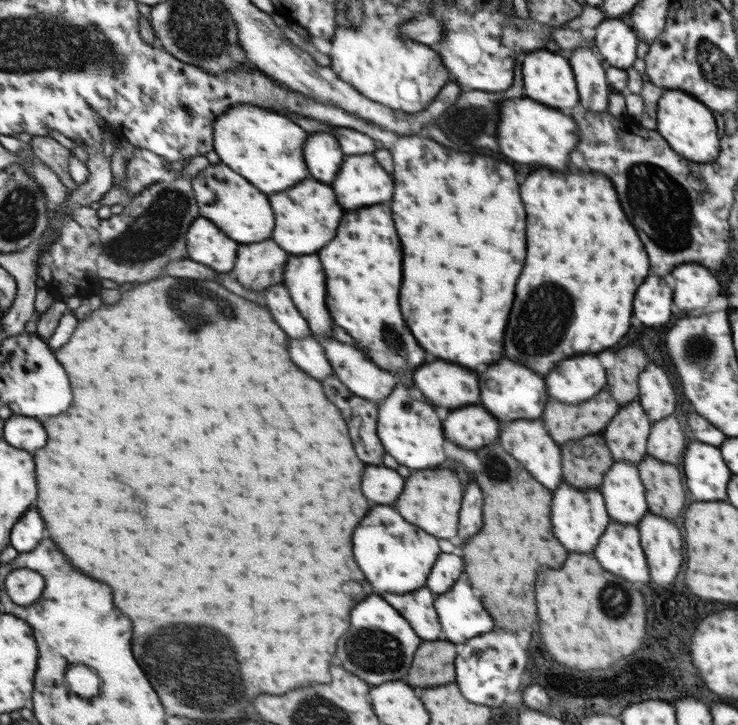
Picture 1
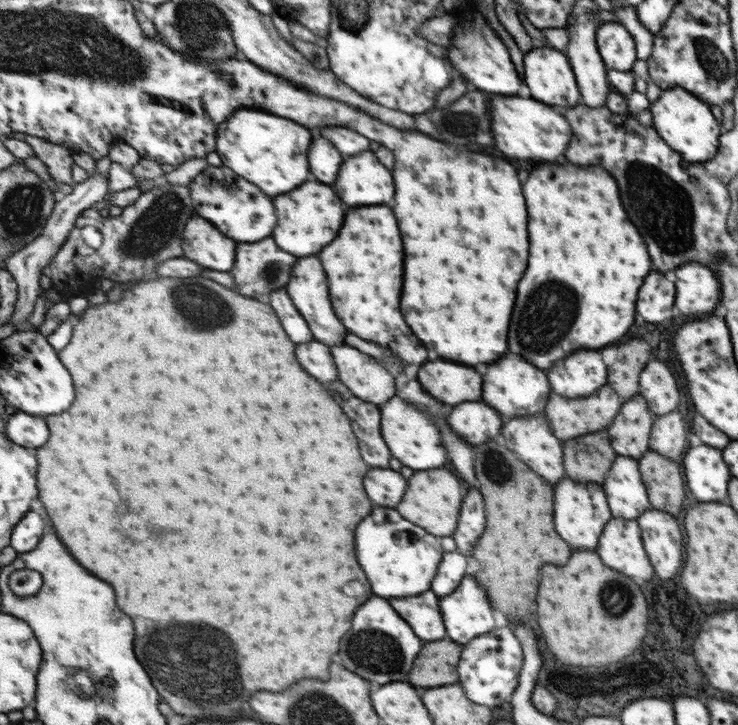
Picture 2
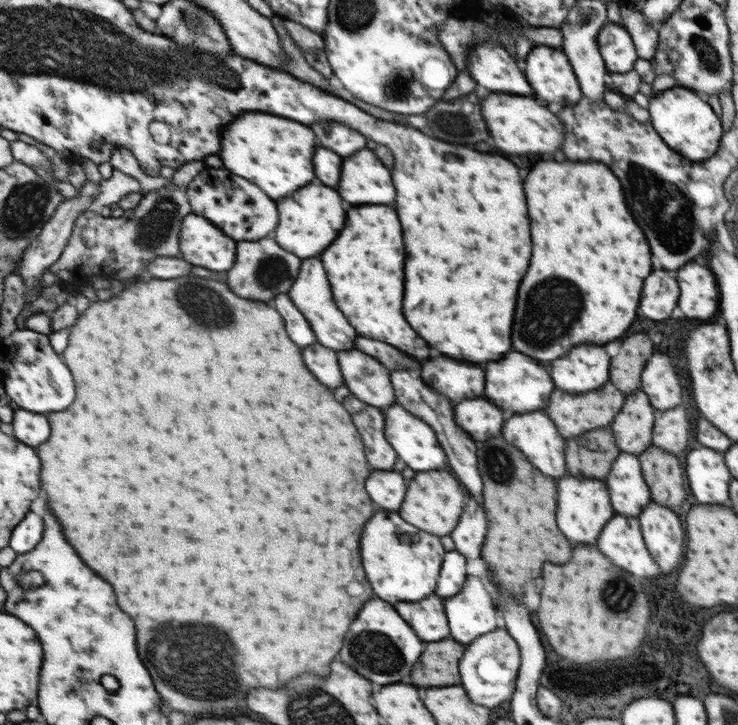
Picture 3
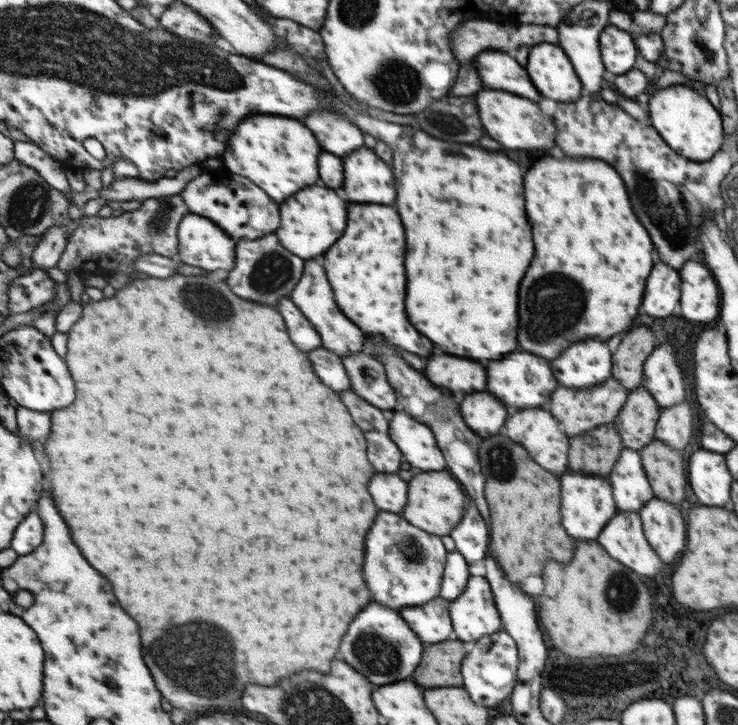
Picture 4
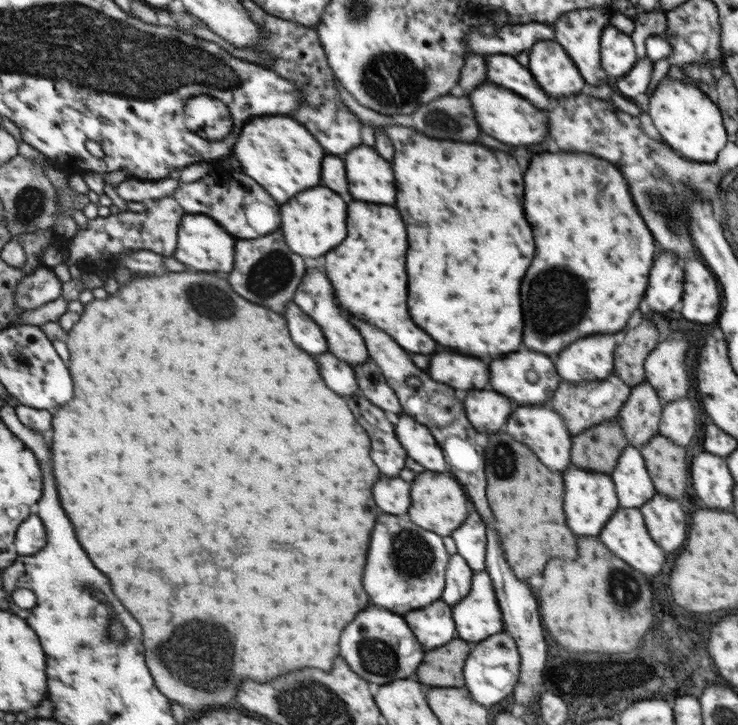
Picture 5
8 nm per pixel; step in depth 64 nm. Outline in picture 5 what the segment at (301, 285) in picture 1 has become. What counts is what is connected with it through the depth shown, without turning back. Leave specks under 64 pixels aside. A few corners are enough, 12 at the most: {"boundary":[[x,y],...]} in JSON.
{"boundary":[[307,268],[294,304],[321,326],[330,353],[367,361],[363,337],[333,304],[331,286]]}

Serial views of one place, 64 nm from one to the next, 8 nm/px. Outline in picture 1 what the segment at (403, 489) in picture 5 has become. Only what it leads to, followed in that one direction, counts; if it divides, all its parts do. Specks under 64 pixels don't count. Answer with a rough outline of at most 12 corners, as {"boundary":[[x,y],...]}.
{"boundary":[[367,466],[363,492],[391,504],[403,478],[385,466]]}

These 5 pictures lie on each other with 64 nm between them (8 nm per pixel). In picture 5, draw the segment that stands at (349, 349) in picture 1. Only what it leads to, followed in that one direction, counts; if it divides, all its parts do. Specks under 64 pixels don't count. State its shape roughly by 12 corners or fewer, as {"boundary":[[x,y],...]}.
{"boundary":[[371,359],[350,367],[359,394],[395,417],[397,396]]}

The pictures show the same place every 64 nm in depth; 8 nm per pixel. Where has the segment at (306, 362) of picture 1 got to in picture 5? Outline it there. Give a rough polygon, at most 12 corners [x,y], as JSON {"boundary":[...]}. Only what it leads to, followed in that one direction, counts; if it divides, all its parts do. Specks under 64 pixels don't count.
{"boundary":[[329,350],[319,360],[327,388],[341,396],[358,393],[349,364]]}

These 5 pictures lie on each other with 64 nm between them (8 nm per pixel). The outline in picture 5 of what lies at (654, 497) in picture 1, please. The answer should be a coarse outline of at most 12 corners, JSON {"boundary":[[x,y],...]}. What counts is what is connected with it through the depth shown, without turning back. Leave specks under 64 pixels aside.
{"boundary":[[665,436],[642,444],[657,494],[685,490],[685,450]]}

